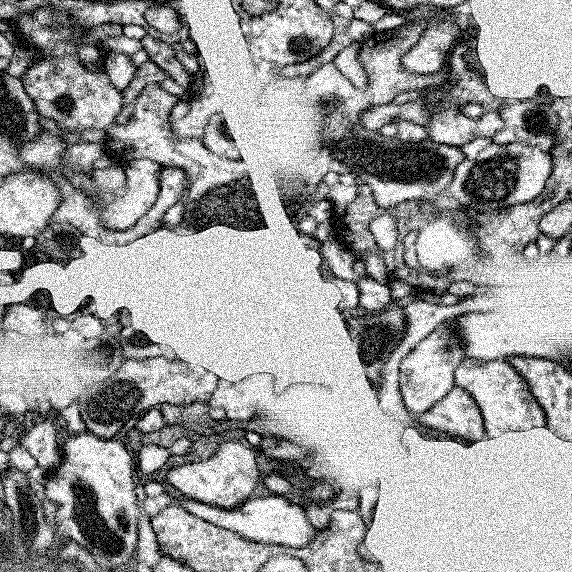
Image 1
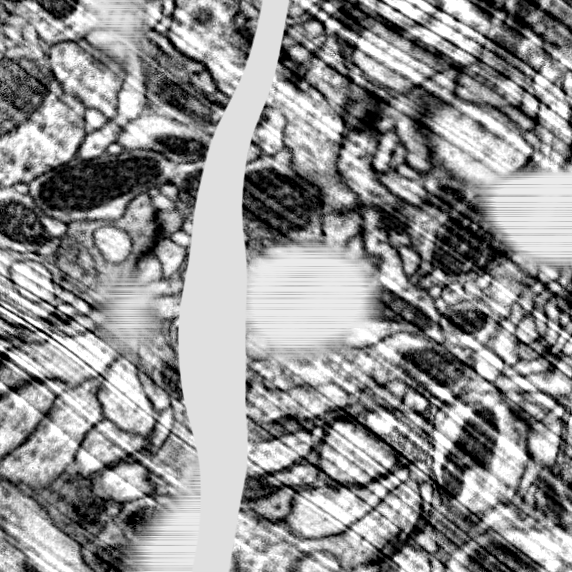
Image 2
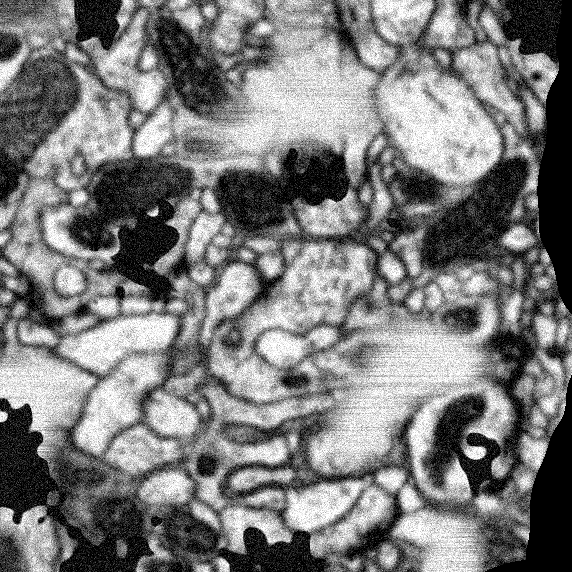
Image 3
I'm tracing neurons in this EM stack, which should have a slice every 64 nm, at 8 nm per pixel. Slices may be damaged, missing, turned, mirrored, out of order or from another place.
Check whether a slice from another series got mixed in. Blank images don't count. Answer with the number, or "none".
none

